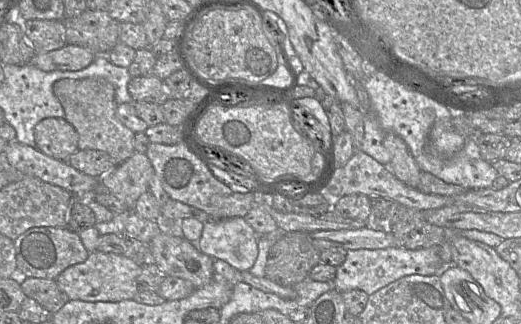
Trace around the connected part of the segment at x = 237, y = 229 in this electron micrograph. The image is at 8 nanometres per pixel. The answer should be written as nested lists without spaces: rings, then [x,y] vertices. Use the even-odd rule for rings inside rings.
[[[243,217],[230,219],[210,219],[203,224],[199,250],[212,257],[227,262],[238,271],[249,271],[258,256],[258,235]]]

